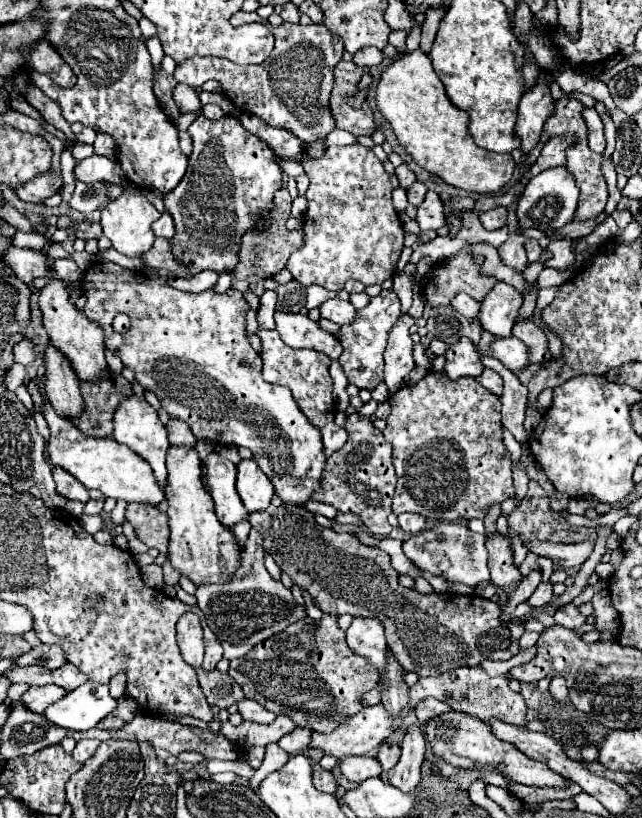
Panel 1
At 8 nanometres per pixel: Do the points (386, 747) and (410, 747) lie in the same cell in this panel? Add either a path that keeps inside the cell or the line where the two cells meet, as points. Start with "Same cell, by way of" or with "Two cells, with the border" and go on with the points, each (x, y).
Two cells, with the border (384, 773), (389, 772), (389, 770), (391, 770), (391, 768), (393, 768), (393, 766), (397, 764), (401, 753), (400, 744)

